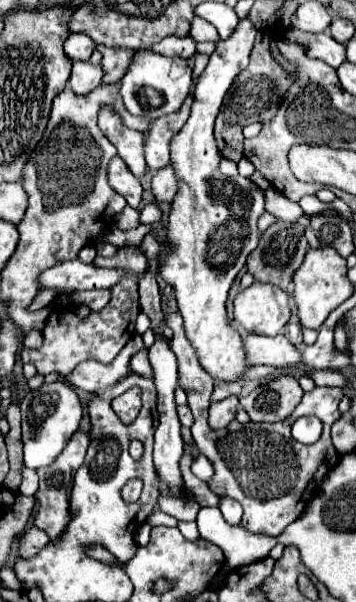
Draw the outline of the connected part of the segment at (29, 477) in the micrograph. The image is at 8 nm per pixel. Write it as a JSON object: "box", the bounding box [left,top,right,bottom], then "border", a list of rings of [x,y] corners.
{"box":[18,468,39,494],"border":[[[23,468],[23,482],[19,486],[18,490],[21,490],[23,494],[35,494],[37,488],[39,488],[39,476],[35,474],[35,470]]]}

